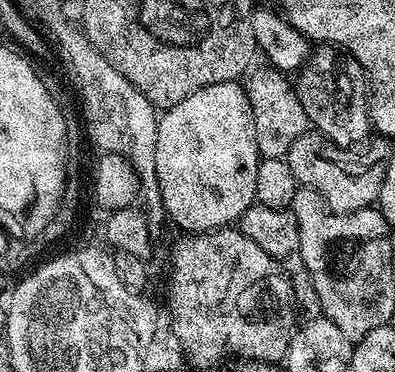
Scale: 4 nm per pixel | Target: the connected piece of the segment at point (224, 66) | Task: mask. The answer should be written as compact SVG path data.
M250 34L223 35L220 41L211 41L201 48L193 50L171 50L155 44L139 44L139 40L124 40L119 42L119 48L112 48L111 65L119 71L120 76L129 78L141 94L145 94L148 102L156 109L166 110L177 106L189 94L197 94L210 84L217 82L238 81L239 75L251 64L251 59L257 56L257 45L254 36Z

